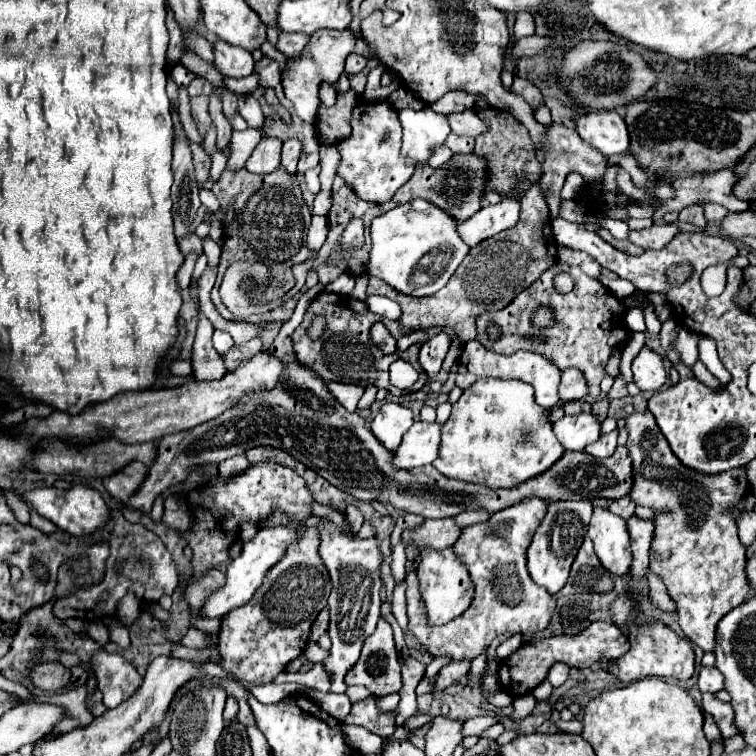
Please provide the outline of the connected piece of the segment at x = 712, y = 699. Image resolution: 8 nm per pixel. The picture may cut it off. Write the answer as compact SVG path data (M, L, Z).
M704 693L701 706L714 718L714 722L718 724L724 740L738 734L738 728L734 724L734 710L732 710L730 704L718 700L714 694Z

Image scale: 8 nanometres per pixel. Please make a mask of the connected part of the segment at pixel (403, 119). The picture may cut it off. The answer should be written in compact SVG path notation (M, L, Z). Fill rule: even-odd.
M432 108L398 110L398 120L404 130L404 156L414 158L416 162L426 162L432 148L440 146L450 134L448 118Z

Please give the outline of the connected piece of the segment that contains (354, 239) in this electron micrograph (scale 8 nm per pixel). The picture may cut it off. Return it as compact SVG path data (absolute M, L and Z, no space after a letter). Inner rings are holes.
M350 220L348 228L342 234L342 242L346 248L360 248L364 244L364 228L360 220Z

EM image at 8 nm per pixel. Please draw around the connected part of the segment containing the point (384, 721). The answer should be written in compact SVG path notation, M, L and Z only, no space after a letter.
M366 698L360 704L354 704L350 714L344 718L344 724L356 724L356 726L364 726L366 730L370 730L372 734L378 734L380 738L388 740L394 734L394 714L382 714L376 708L374 698Z

